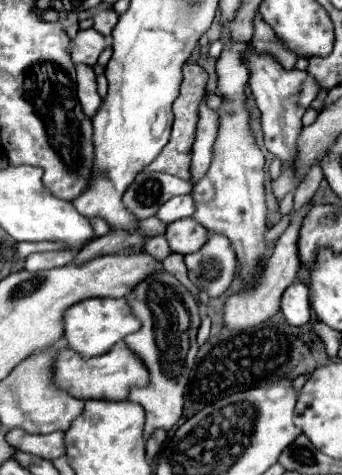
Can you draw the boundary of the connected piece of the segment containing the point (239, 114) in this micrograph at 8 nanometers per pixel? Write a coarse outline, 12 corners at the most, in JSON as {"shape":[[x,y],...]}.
{"shape":[[248,44],[218,64],[216,164],[194,186],[198,224],[224,234],[252,282],[266,254],[264,156],[244,88]]}

